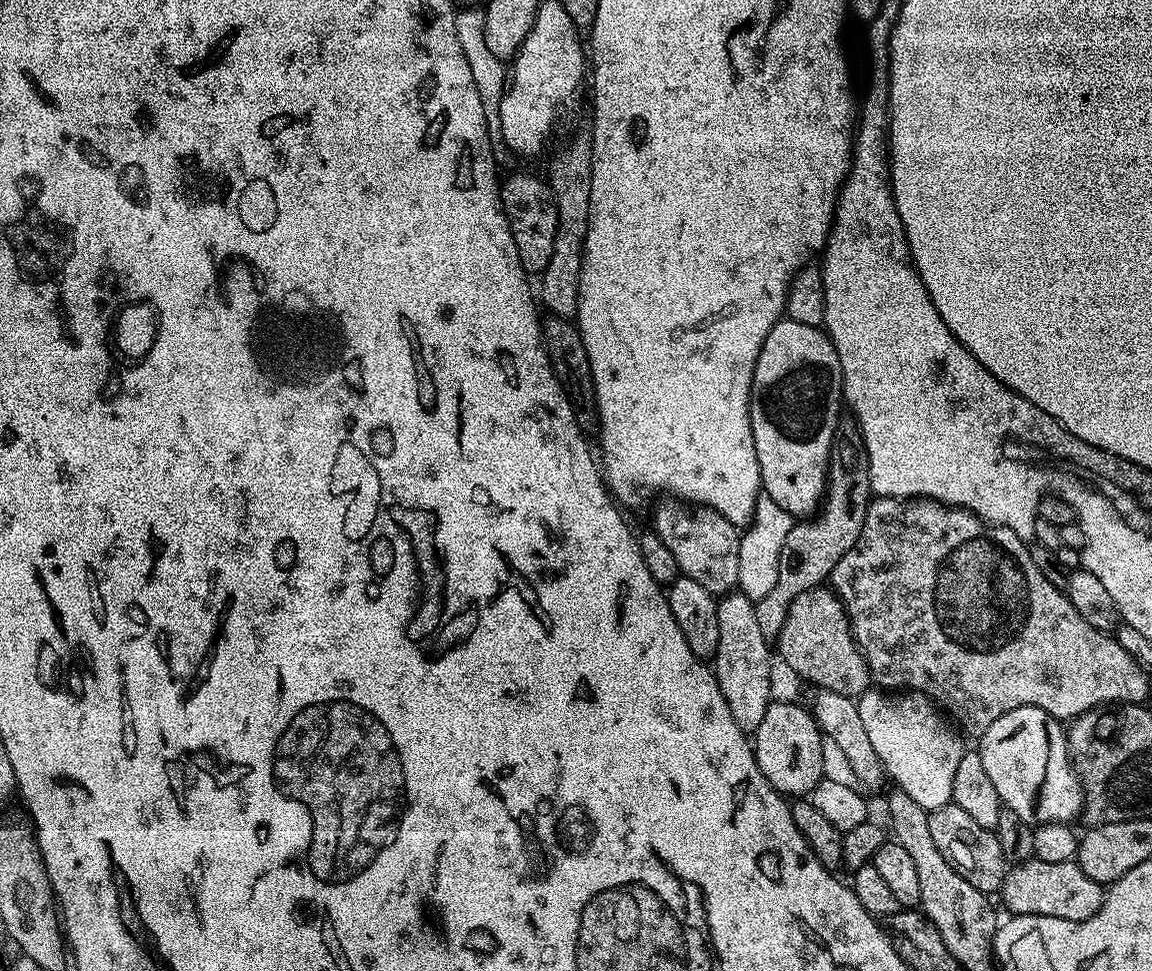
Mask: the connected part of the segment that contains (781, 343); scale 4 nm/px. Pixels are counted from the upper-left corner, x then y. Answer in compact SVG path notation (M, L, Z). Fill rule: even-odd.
M781 318L770 334L766 334L766 342L762 342L762 350L756 359L748 413L754 434L754 450L758 454L763 495L778 502L778 506L794 518L811 517L824 499L824 486L828 482L828 455L842 409L841 397L832 396L832 384L840 384L840 363L828 333L823 327L815 328Z

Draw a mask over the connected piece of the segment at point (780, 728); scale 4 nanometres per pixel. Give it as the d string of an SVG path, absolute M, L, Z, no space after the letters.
M779 700L768 705L766 714L762 717L762 726L758 726L754 733L756 761L762 774L766 774L766 782L770 782L774 790L788 798L804 798L824 779L824 736L816 723L816 717L805 705L803 708L800 704L787 704L786 701Z

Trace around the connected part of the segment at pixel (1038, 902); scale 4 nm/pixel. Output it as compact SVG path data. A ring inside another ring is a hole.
M1035 858L1023 864L1011 865L1004 877L1002 897L1012 916L1049 916L1066 918L1070 922L1083 922L1098 910L1104 901L1105 885L1094 882L1072 860L1042 862Z

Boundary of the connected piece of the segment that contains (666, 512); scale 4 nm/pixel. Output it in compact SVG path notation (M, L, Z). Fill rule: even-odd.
M664 498L656 508L656 524L654 530L666 547L674 554L674 559L680 567L682 576L694 578L694 582L700 583L706 590L710 590L713 596L719 598L726 592L731 592L738 585L738 546L741 533L737 525L730 523L722 514L718 514L714 508L703 506L689 506L684 502L677 502L672 498Z

